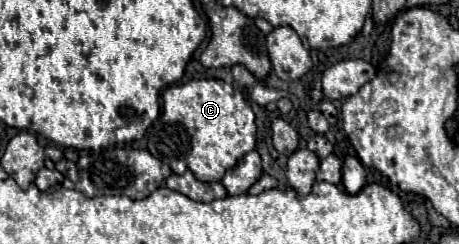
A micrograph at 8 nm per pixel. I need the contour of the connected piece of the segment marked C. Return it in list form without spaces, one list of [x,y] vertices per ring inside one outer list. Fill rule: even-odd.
[[[214,78],[190,80],[186,84],[168,86],[162,92],[162,114],[152,124],[152,130],[148,134],[148,152],[154,158],[160,158],[164,164],[168,164],[174,174],[184,174],[186,170],[192,170],[200,182],[218,182],[222,180],[224,172],[238,162],[238,158],[242,158],[246,152],[254,148],[256,148],[256,116],[246,98],[242,96],[242,92],[232,84]]]

